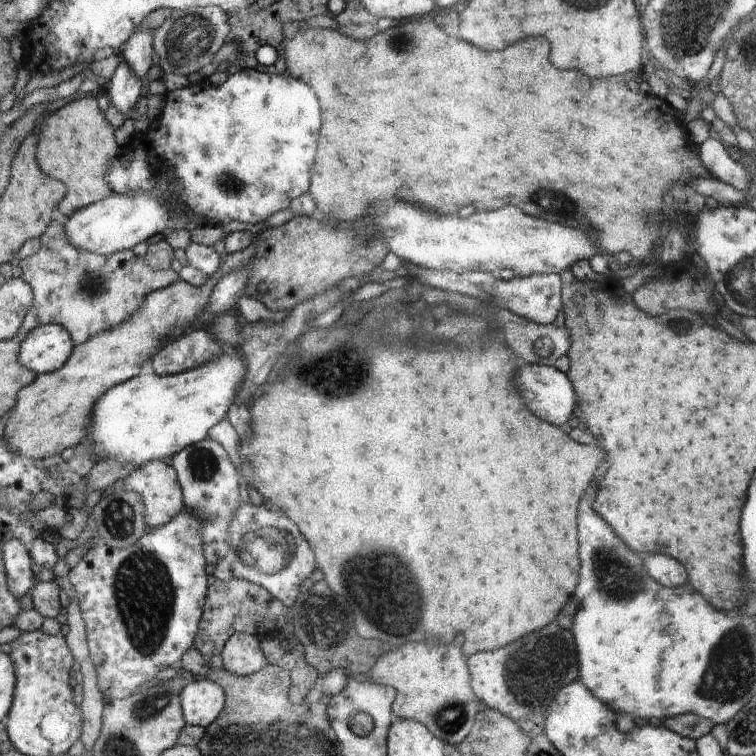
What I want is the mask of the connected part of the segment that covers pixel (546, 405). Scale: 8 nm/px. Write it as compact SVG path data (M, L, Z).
M522 364L518 376L518 390L524 398L534 398L530 410L550 424L564 424L576 404L576 394L566 374L555 366Z

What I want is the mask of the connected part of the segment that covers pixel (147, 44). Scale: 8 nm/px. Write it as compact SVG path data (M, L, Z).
M138 29L120 51L122 60L140 80L147 78L147 73L153 66L153 34L154 31Z

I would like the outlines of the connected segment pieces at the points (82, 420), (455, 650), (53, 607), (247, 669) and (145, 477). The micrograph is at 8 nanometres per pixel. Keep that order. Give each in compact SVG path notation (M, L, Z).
M255 244L245 250L226 254L221 266L204 286L191 286L179 280L164 289L154 290L140 310L114 330L102 332L74 349L68 365L53 373L41 374L34 384L26 386L18 398L18 406L8 414L5 435L12 450L20 456L42 460L60 456L67 448L77 448L90 438L92 416L98 401L115 386L137 377L140 367L160 346L160 340L170 332L188 330L204 312L208 296L220 278L250 264L255 256Z
M462 640L450 644L406 644L388 654L382 654L368 672L368 679L398 690L398 702L393 702L393 714L398 718L418 720L444 742L460 745L472 730L478 714L478 700L470 688L466 658L460 650Z
M56 580L36 584L31 596L35 608L44 617L56 619L65 612L64 589Z
M234 633L226 642L223 658L223 667L237 675L250 676L264 669L268 663L265 653L260 650L255 636L248 633Z
M148 461L132 470L128 476L122 479L122 482L118 482L118 484L122 484L126 490L137 492L142 496L142 502L145 506L145 523L150 528L158 528L168 524L168 522L172 522L173 518L185 506L181 483L178 482L177 478L177 471L172 468L172 464L169 461Z

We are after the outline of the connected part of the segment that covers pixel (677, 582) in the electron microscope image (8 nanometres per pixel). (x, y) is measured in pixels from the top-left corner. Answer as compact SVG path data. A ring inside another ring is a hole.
M648 554L644 558L644 566L646 566L646 574L649 574L650 578L654 578L662 586L676 588L676 586L682 586L689 582L686 568L670 556Z

